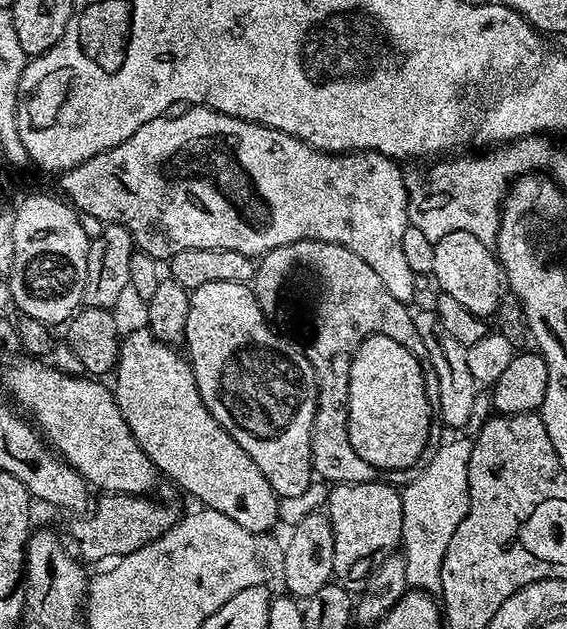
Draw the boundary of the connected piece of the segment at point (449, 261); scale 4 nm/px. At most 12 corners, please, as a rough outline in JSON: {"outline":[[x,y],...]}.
{"outline":[[453,231],[435,242],[430,276],[484,319],[505,293],[488,242]]}

